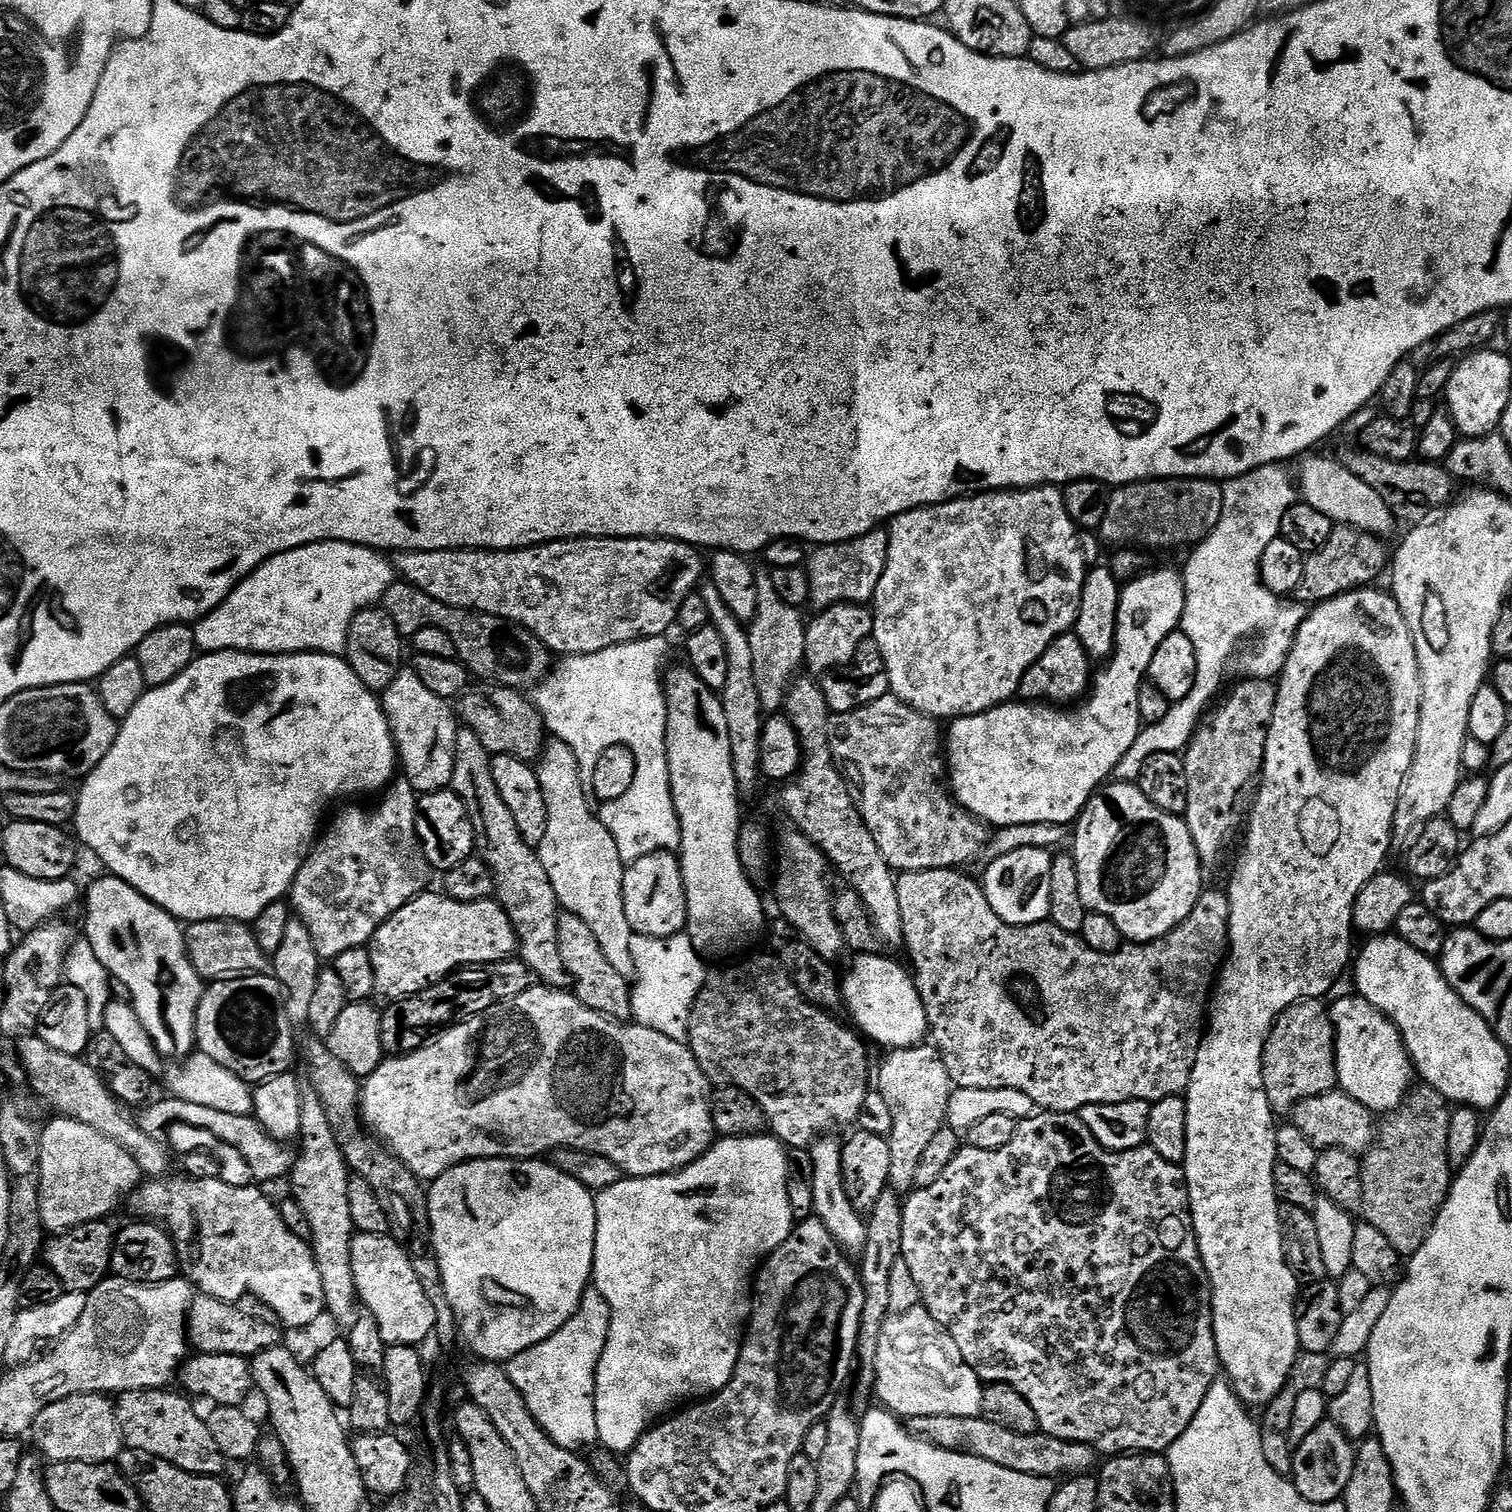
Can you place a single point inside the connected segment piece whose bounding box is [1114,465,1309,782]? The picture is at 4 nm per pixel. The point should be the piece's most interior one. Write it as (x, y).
(1226, 602)

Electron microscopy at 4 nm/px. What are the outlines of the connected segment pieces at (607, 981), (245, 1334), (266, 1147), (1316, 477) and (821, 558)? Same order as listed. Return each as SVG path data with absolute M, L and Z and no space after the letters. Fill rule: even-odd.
M572 912L561 913L558 922L559 963L571 974L574 995L588 1009L602 1013L609 1019L629 1021L632 1015L631 987L627 977L619 974L606 959L606 954L598 945L598 940L577 915Z
M200 1294L193 1299L192 1308L188 1311L188 1339L197 1353L251 1358L281 1343L281 1329L275 1323L272 1324L264 1320L256 1321L235 1303Z
M167 1098L160 1100L157 1104L149 1103L141 1116L138 1116L138 1123L146 1138L154 1138L163 1141L167 1130L174 1123L182 1123L188 1126L204 1129L216 1136L222 1143L236 1148L252 1171L252 1176L257 1183L267 1184L282 1176L287 1177L291 1173L293 1155L285 1152L285 1148L279 1141L270 1138L261 1124L255 1120L253 1115L236 1115L227 1112L219 1112L207 1106L192 1104L190 1102Z
M1317 454L1305 457L1301 463L1298 488L1303 503L1314 506L1326 518L1330 518L1333 525L1348 524L1366 533L1384 538L1396 526L1396 519L1386 502L1370 486L1358 476L1354 476L1336 458L1320 458Z
M879 527L841 544L813 547L811 552L806 571L809 578L809 601L813 609L823 610L839 604L867 605L878 590L878 578L882 578L882 570L886 570L888 534L883 527Z

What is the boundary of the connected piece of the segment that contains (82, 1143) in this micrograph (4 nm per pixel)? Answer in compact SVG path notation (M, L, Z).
M52 1118L40 1132L40 1185L38 1186L38 1210L45 1233L69 1232L83 1224L111 1217L111 1212L120 1204L120 1199L136 1191L142 1173L134 1158L118 1142L98 1134L90 1126L77 1120Z

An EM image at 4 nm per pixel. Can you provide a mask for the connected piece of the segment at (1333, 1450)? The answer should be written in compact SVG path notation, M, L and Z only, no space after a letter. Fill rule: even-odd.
M1329 1418L1320 1423L1318 1430L1310 1430L1310 1434L1295 1445L1290 1479L1302 1498L1315 1504L1334 1504L1343 1497L1355 1465L1356 1448L1353 1441Z

